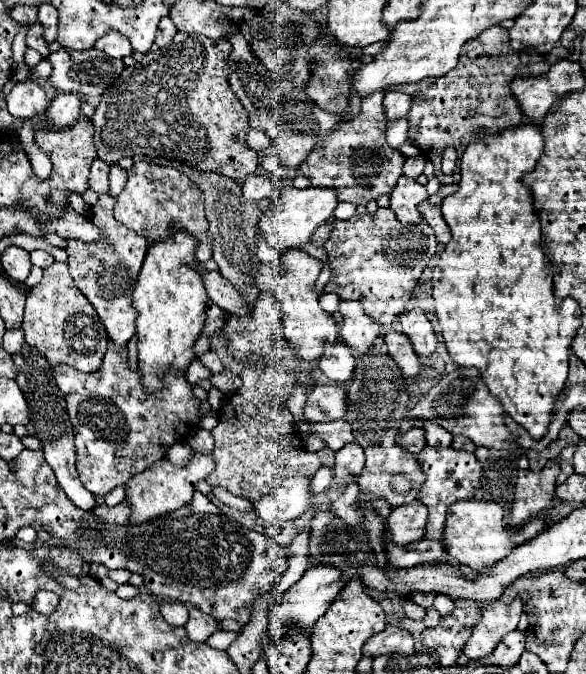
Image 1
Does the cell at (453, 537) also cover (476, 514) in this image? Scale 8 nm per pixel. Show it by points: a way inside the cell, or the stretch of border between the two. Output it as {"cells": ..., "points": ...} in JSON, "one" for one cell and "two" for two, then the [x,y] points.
{"cells":"one","points":[[463,525]]}

